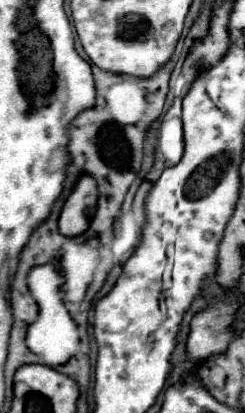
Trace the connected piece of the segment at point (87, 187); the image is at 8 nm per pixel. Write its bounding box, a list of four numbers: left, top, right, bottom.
[58,174,98,236]

